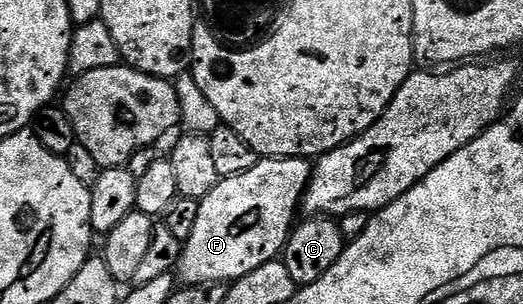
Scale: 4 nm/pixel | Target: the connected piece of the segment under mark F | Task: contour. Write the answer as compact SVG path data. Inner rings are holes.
M265 158L249 168L249 172L241 172L241 176L220 178L213 192L199 199L193 236L183 243L183 255L179 257L178 281L183 286L208 286L214 282L230 284L241 276L249 276L253 268L261 268L261 264L276 261L282 255L283 246L292 232L296 221L295 210L297 214L303 193L311 183L312 169L312 163L305 158Z

